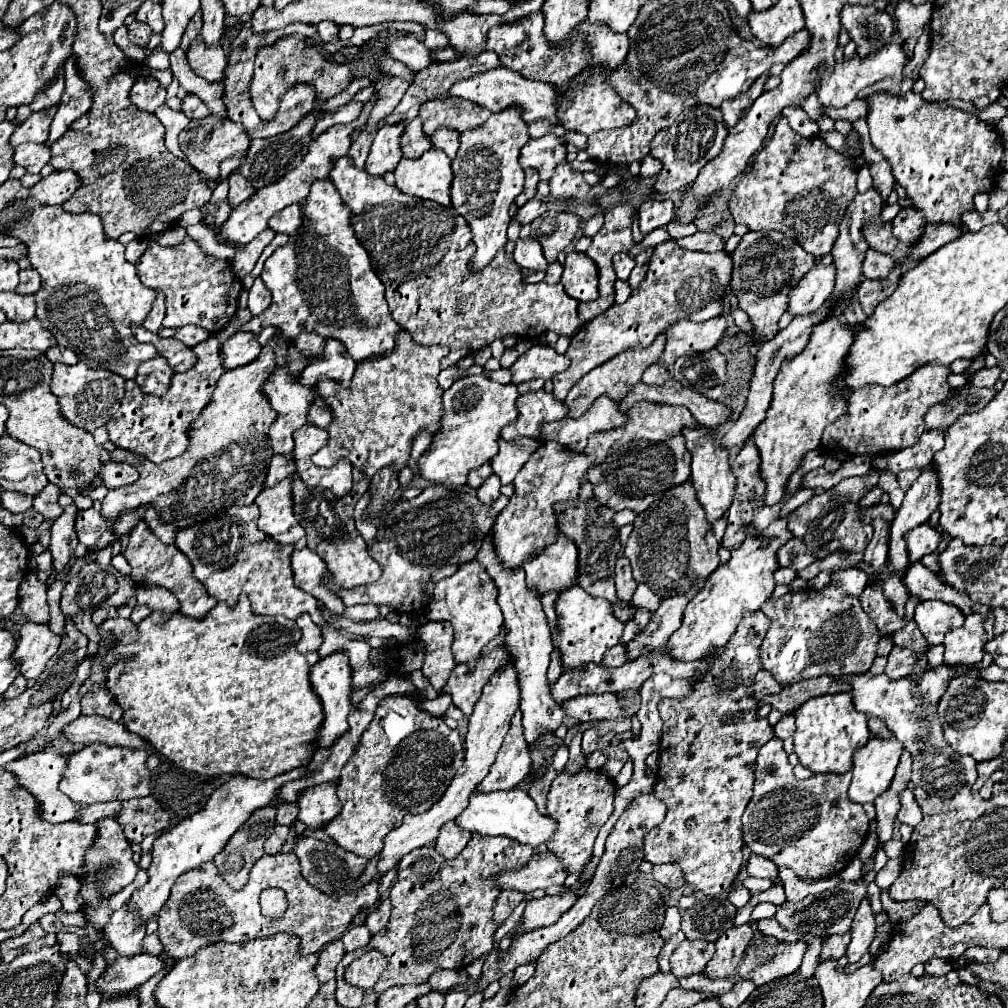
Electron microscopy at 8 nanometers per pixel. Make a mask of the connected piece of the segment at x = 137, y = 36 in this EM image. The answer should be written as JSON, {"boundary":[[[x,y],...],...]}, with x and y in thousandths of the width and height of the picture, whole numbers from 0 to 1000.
{"boundary":[[[132,22],[132,24],[128,24],[126,26],[126,30],[128,30],[128,40],[132,40],[132,44],[136,44],[136,46],[140,46],[140,48],[146,48],[146,44],[148,44],[148,38],[150,38],[150,28],[144,24],[144,22]]]}

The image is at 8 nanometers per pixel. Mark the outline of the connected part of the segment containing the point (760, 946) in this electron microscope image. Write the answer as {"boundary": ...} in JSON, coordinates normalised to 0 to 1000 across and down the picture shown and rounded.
{"boundary":[[[751,923],[743,940],[737,946],[731,964],[735,970],[741,970],[755,978],[787,966],[795,958],[799,944],[801,937],[797,933],[785,937],[767,929],[759,929]]]}

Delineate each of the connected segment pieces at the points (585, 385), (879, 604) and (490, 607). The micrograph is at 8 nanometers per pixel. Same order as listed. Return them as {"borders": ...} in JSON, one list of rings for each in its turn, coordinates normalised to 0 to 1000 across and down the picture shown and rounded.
{"borders":[[[[654,331],[652,337],[644,343],[644,345],[624,345],[624,349],[616,349],[616,353],[608,353],[608,357],[602,357],[600,361],[592,363],[588,369],[580,371],[563,391],[561,395],[561,401],[564,403],[564,411],[563,415],[574,415],[596,391],[602,391],[606,393],[608,397],[618,397],[620,391],[624,389],[626,381],[632,381],[636,379],[636,373],[638,369],[650,361],[654,355],[656,355],[656,349],[660,345],[660,333]]],[[[860,581],[852,591],[852,595],[854,595],[854,603],[858,603],[858,609],[870,619],[870,625],[874,627],[874,631],[884,631],[888,625],[896,623],[906,613],[906,605],[912,597],[910,593],[904,591],[898,599],[898,611],[890,611],[882,601],[882,597],[878,595],[874,583]]],[[[461,558],[447,573],[434,577],[430,587],[430,599],[426,601],[426,615],[447,617],[449,653],[453,655],[453,659],[463,659],[463,663],[471,663],[477,645],[483,641],[483,637],[497,629],[499,621],[499,609],[493,599],[493,581],[483,571],[481,563],[473,558]]]]}

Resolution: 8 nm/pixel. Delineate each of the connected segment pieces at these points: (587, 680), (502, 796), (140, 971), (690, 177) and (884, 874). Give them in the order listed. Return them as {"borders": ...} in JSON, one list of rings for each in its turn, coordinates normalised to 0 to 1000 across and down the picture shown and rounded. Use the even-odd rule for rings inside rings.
{"borders":[[[[636,651],[632,655],[618,659],[616,663],[600,663],[600,659],[584,657],[584,659],[576,659],[572,663],[561,663],[557,667],[557,671],[553,673],[553,677],[545,679],[545,687],[553,698],[559,698],[559,694],[566,694],[574,688],[600,688],[600,687],[614,688],[614,687],[622,687],[622,685],[634,685],[636,679],[646,671],[646,667],[648,665],[646,665],[644,655],[640,655]]],[[[509,782],[509,784],[497,784],[497,786],[471,786],[467,788],[465,800],[453,810],[453,819],[461,821],[463,825],[473,825],[477,829],[505,829],[517,837],[523,837],[527,841],[533,841],[541,837],[549,825],[553,823],[553,815],[547,813],[547,810],[539,810],[523,784]]],[[[134,946],[134,948],[118,948],[112,958],[108,958],[96,972],[96,978],[102,986],[118,986],[122,982],[130,982],[146,974],[152,966],[160,964],[164,954],[160,948],[150,946]]],[[[699,103],[680,107],[664,127],[656,129],[648,137],[646,155],[658,163],[656,171],[652,173],[652,181],[648,185],[650,194],[660,194],[664,190],[684,185],[691,177],[695,165],[715,151],[719,135],[721,135],[721,127],[717,123],[713,107],[705,107]]],[[[895,851],[882,852],[878,860],[870,866],[868,876],[873,882],[882,883],[883,879],[893,868],[895,861]]]]}

